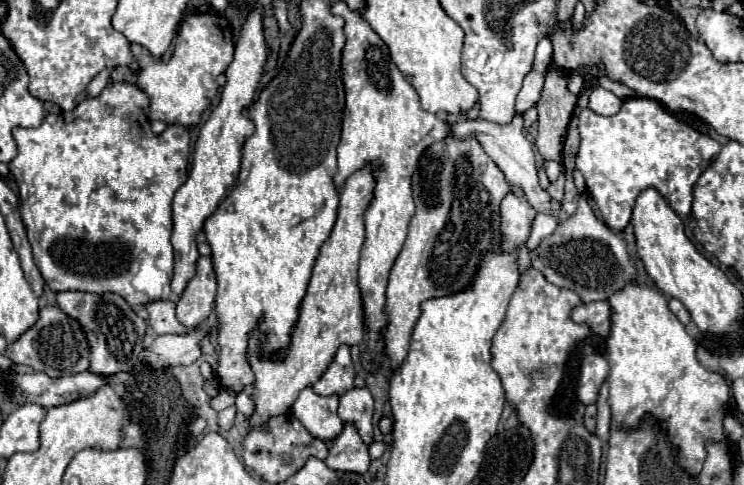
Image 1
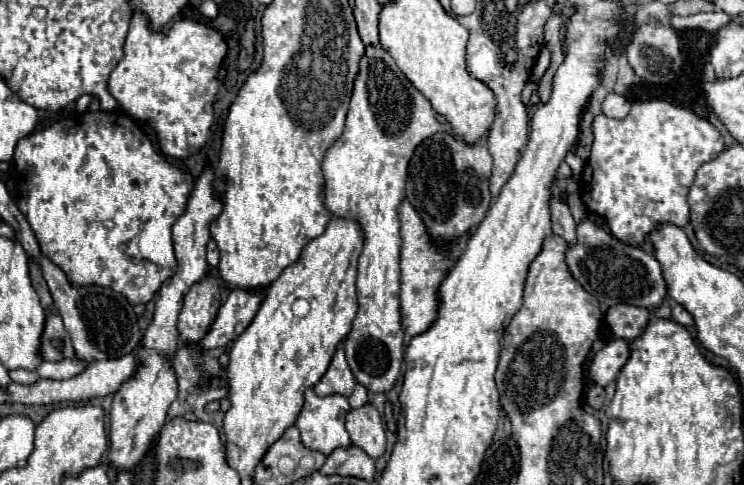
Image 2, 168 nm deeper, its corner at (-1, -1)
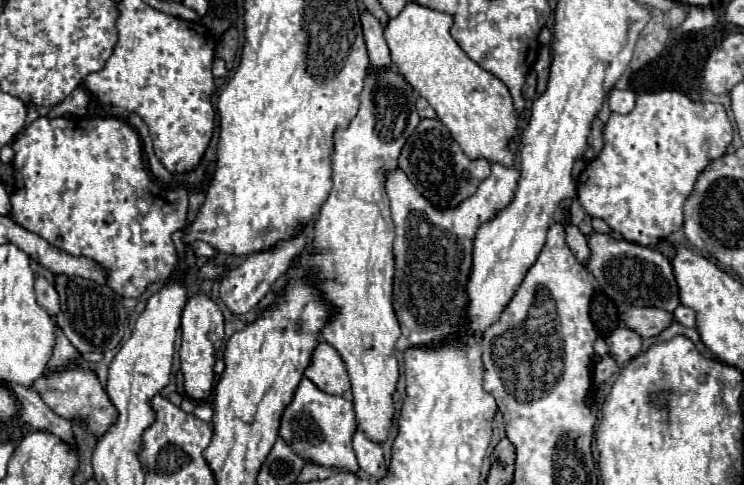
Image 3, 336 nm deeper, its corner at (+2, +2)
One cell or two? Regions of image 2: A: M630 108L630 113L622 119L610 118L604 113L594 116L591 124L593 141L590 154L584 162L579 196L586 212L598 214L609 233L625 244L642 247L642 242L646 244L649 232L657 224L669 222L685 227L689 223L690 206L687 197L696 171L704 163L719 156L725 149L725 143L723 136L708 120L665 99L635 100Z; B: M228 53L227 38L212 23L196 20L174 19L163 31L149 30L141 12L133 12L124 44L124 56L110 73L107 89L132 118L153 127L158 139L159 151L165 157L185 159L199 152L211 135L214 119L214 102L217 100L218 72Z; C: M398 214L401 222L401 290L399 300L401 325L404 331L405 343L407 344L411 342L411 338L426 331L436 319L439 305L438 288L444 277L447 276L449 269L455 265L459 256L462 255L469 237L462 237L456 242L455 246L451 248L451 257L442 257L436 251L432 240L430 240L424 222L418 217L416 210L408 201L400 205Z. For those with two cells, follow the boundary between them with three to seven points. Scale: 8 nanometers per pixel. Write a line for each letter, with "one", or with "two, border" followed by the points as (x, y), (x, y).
A: one
B: one
C: one

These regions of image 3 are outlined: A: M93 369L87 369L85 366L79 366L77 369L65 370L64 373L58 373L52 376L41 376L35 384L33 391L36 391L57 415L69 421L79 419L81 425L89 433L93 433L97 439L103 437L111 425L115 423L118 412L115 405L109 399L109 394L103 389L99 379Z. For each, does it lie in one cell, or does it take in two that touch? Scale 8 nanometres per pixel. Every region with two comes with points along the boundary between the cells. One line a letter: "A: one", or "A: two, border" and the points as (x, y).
A: one

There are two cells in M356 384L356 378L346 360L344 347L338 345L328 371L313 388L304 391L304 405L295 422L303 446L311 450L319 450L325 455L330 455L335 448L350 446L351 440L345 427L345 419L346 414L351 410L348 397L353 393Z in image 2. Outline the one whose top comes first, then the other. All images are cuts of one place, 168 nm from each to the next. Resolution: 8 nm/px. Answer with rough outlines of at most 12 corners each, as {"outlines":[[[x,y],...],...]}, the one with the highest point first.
{"outlines":[[[338,345],[328,371],[313,390],[318,396],[353,393],[356,378]],[[304,391],[295,422],[303,446],[325,455],[350,446],[341,394]]]}

